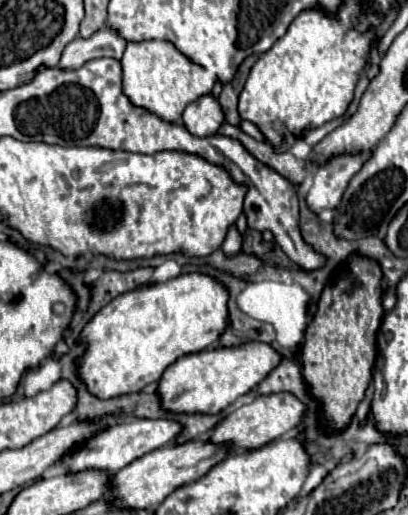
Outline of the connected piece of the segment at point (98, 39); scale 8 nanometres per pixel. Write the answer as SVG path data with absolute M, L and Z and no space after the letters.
M107 23L105 27L97 29L87 39L83 39L83 37L73 39L65 47L65 51L61 55L61 61L59 61L59 67L75 69L75 67L81 67L85 61L97 59L97 57L121 59L125 47L127 47L127 41L115 29L111 29L109 23Z

